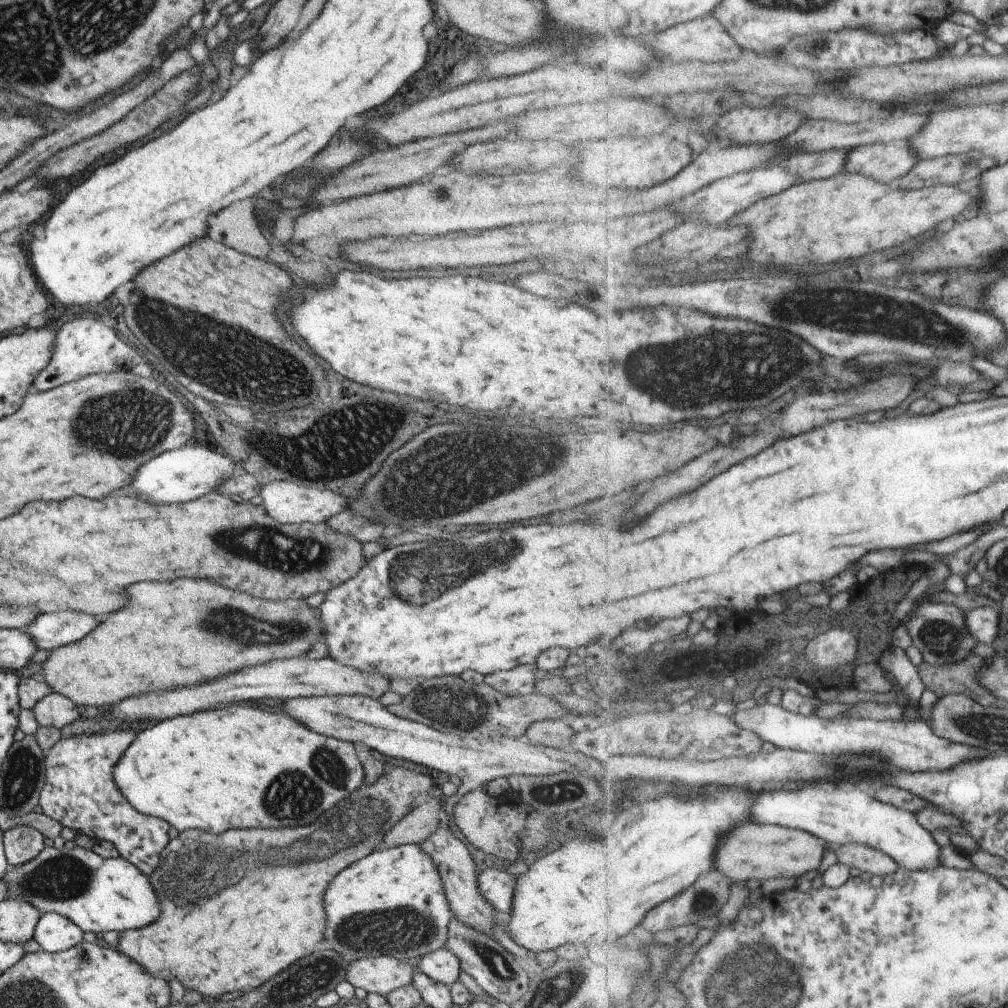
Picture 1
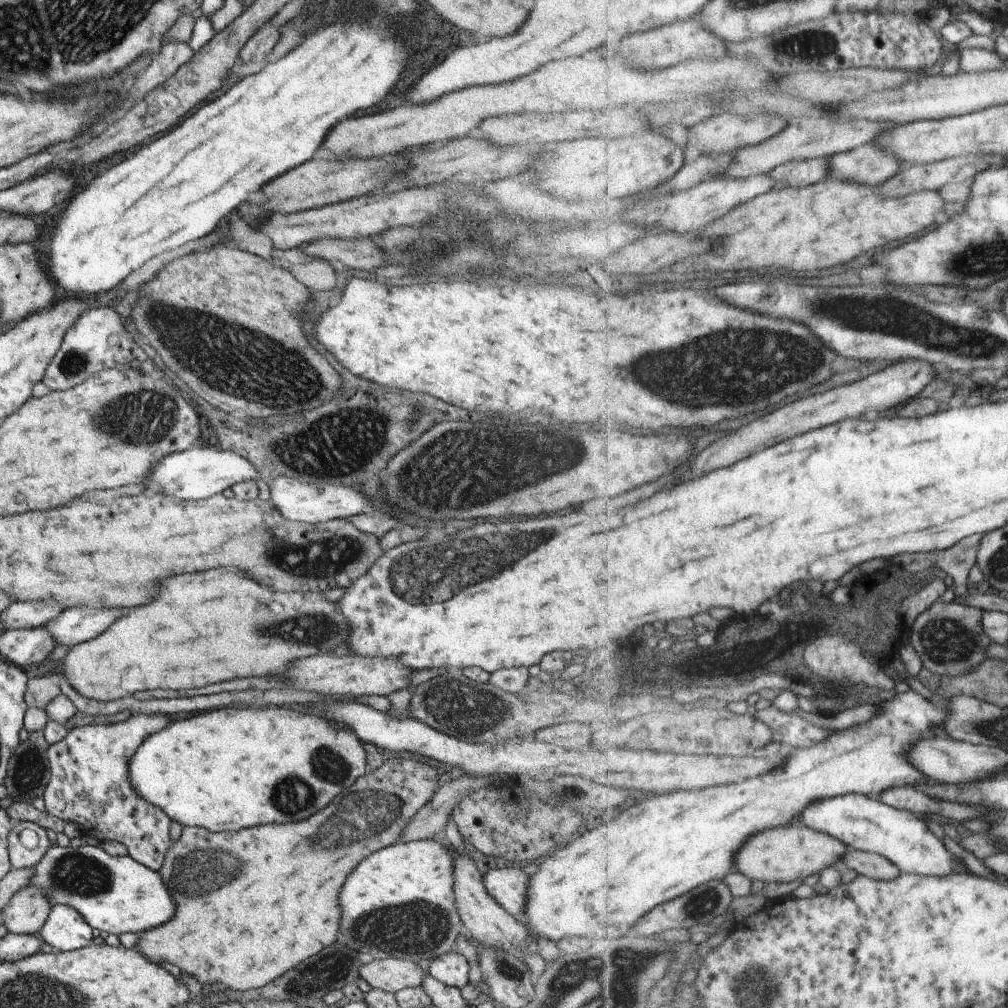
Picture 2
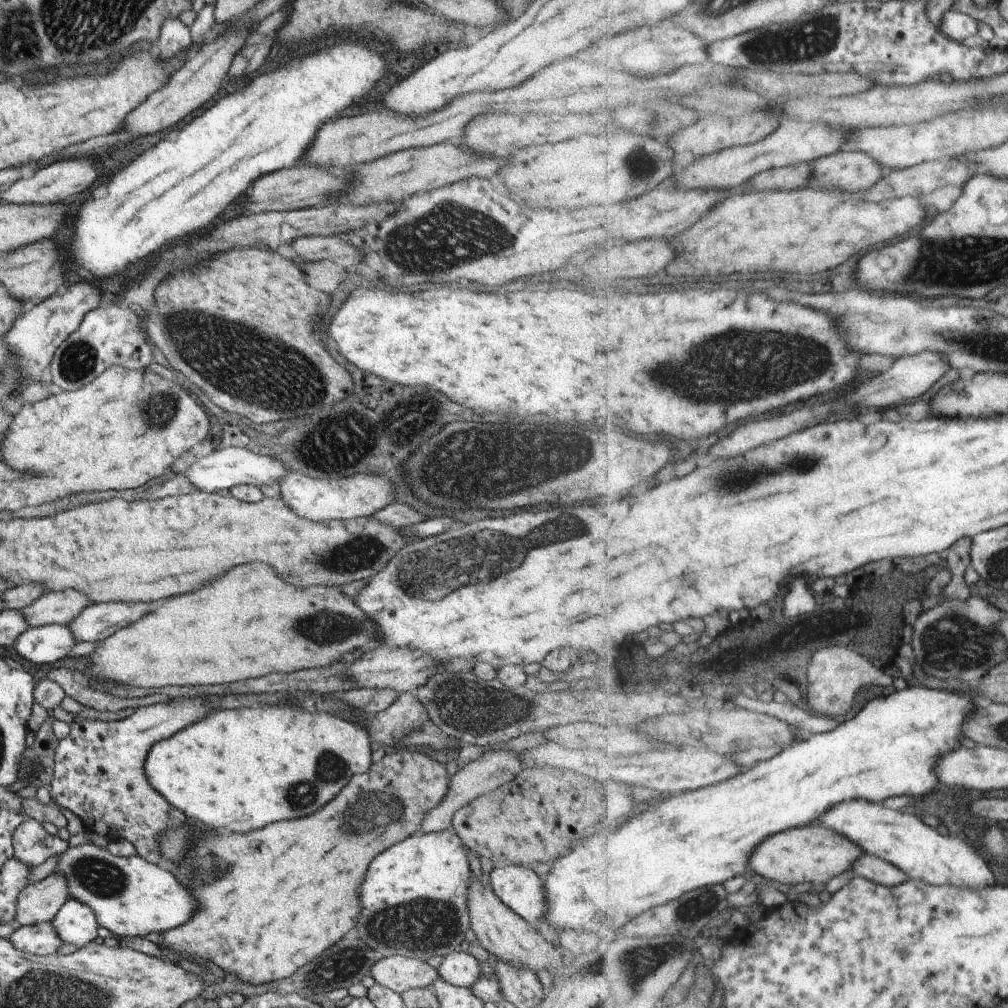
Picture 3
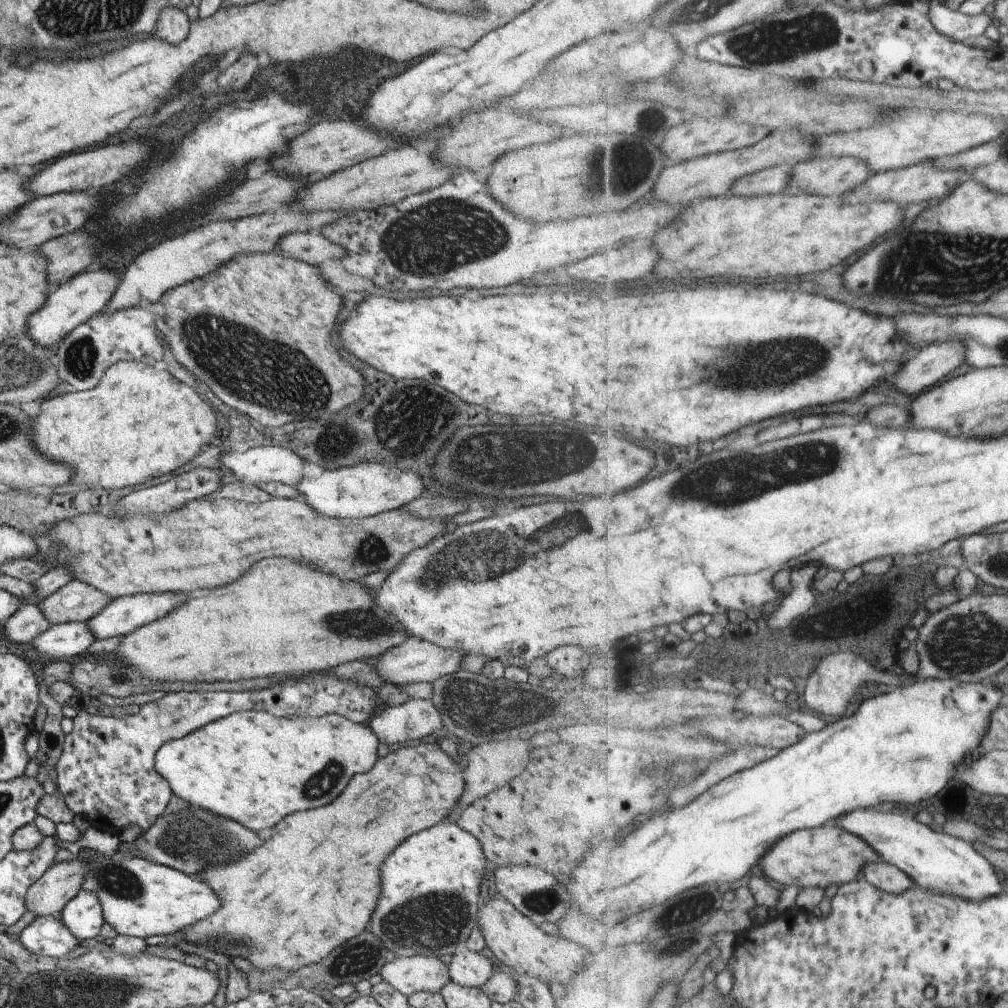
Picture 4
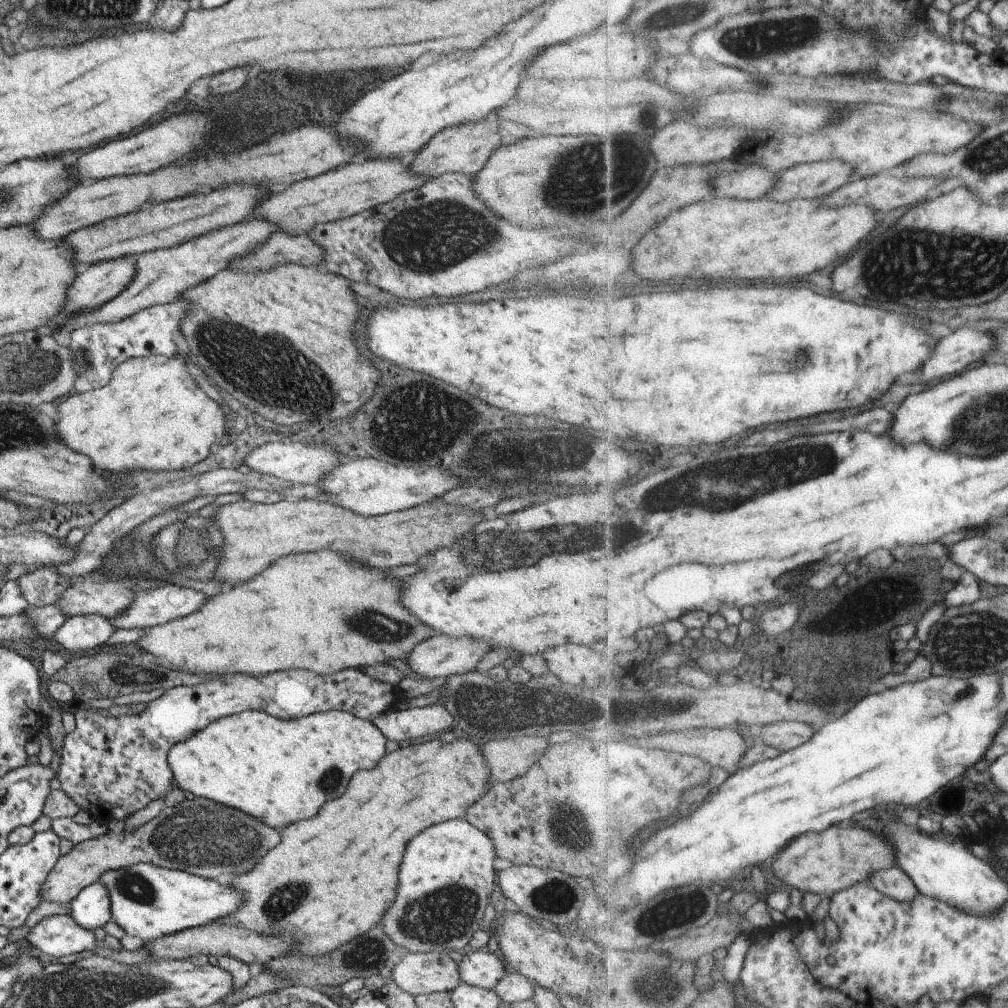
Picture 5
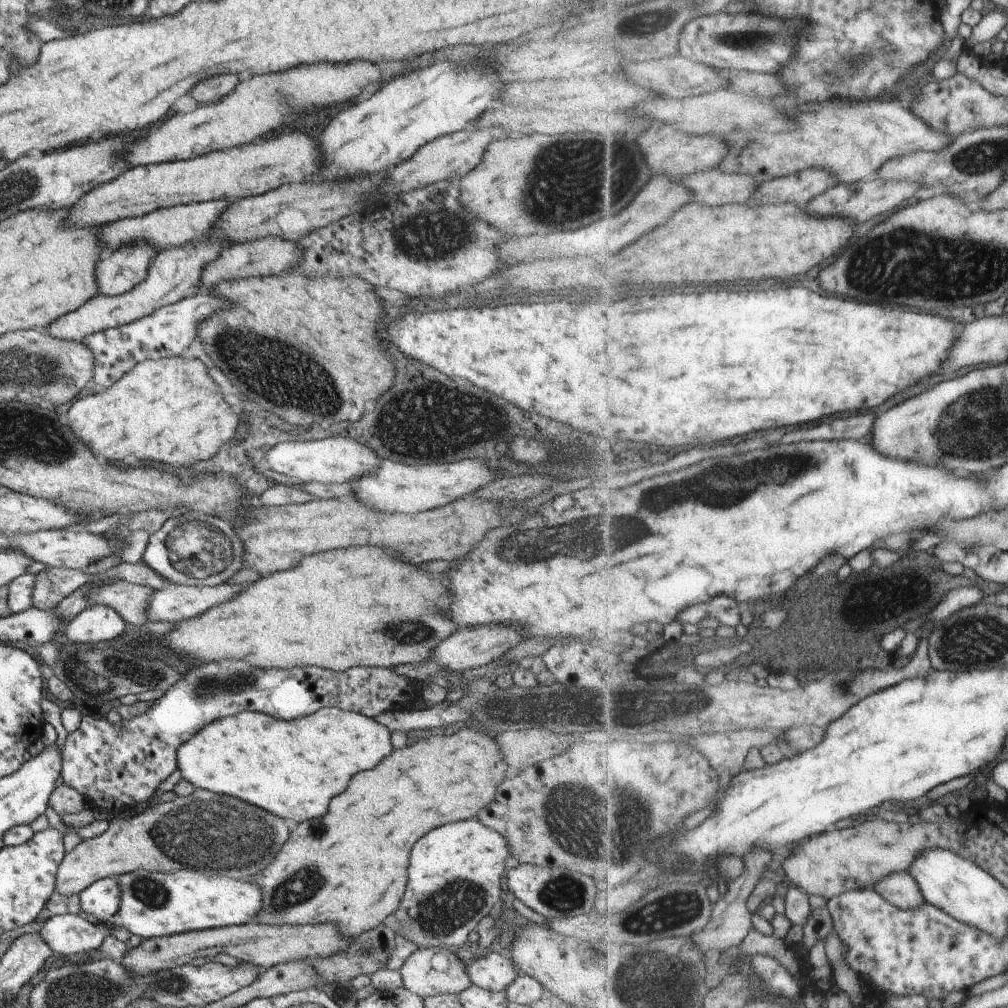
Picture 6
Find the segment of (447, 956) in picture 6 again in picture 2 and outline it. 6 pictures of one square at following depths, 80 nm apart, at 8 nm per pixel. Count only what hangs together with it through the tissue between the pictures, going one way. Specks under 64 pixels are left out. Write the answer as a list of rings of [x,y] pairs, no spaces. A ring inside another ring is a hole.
[[[387,957],[373,959],[359,967],[358,978],[362,978],[371,989],[383,989],[391,994],[404,988],[419,986],[424,974],[416,962]]]

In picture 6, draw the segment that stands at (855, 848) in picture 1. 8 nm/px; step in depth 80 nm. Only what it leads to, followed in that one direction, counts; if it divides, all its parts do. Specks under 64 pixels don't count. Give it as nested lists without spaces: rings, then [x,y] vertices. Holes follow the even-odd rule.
[[[893,873],[879,881],[875,890],[892,905],[903,910],[919,908],[926,902],[918,880],[909,873]]]

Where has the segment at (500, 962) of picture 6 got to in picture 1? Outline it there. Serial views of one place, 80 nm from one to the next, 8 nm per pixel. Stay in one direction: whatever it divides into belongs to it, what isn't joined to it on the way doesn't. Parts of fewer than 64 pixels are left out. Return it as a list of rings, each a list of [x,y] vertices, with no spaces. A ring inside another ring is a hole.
[[[443,947],[424,954],[419,959],[418,968],[415,970],[448,987],[457,982],[457,976],[462,971],[458,956]]]

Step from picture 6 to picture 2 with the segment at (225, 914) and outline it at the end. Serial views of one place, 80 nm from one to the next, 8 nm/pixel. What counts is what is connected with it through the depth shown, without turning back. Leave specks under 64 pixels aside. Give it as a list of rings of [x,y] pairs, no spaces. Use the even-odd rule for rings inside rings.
[[[99,845],[49,847],[32,869],[35,876],[25,887],[42,888],[51,906],[73,907],[92,929],[105,934],[142,933],[165,924],[176,911],[176,902],[159,871],[143,866],[129,855],[108,855]]]

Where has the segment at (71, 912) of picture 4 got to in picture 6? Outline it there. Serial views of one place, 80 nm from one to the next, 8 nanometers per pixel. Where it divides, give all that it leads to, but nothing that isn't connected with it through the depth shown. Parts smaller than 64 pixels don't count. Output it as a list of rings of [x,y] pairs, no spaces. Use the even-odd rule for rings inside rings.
[[[103,877],[78,892],[80,912],[92,914],[93,922],[109,921],[116,915],[121,891],[115,877]]]

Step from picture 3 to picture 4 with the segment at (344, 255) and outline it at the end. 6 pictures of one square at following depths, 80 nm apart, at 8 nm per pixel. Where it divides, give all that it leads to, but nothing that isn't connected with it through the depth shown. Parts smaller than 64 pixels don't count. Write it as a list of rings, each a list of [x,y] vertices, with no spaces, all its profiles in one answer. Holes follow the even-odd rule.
[[[290,232],[276,242],[279,256],[291,257],[317,267],[328,259],[340,260],[345,252],[339,245],[326,241],[317,232]]]

